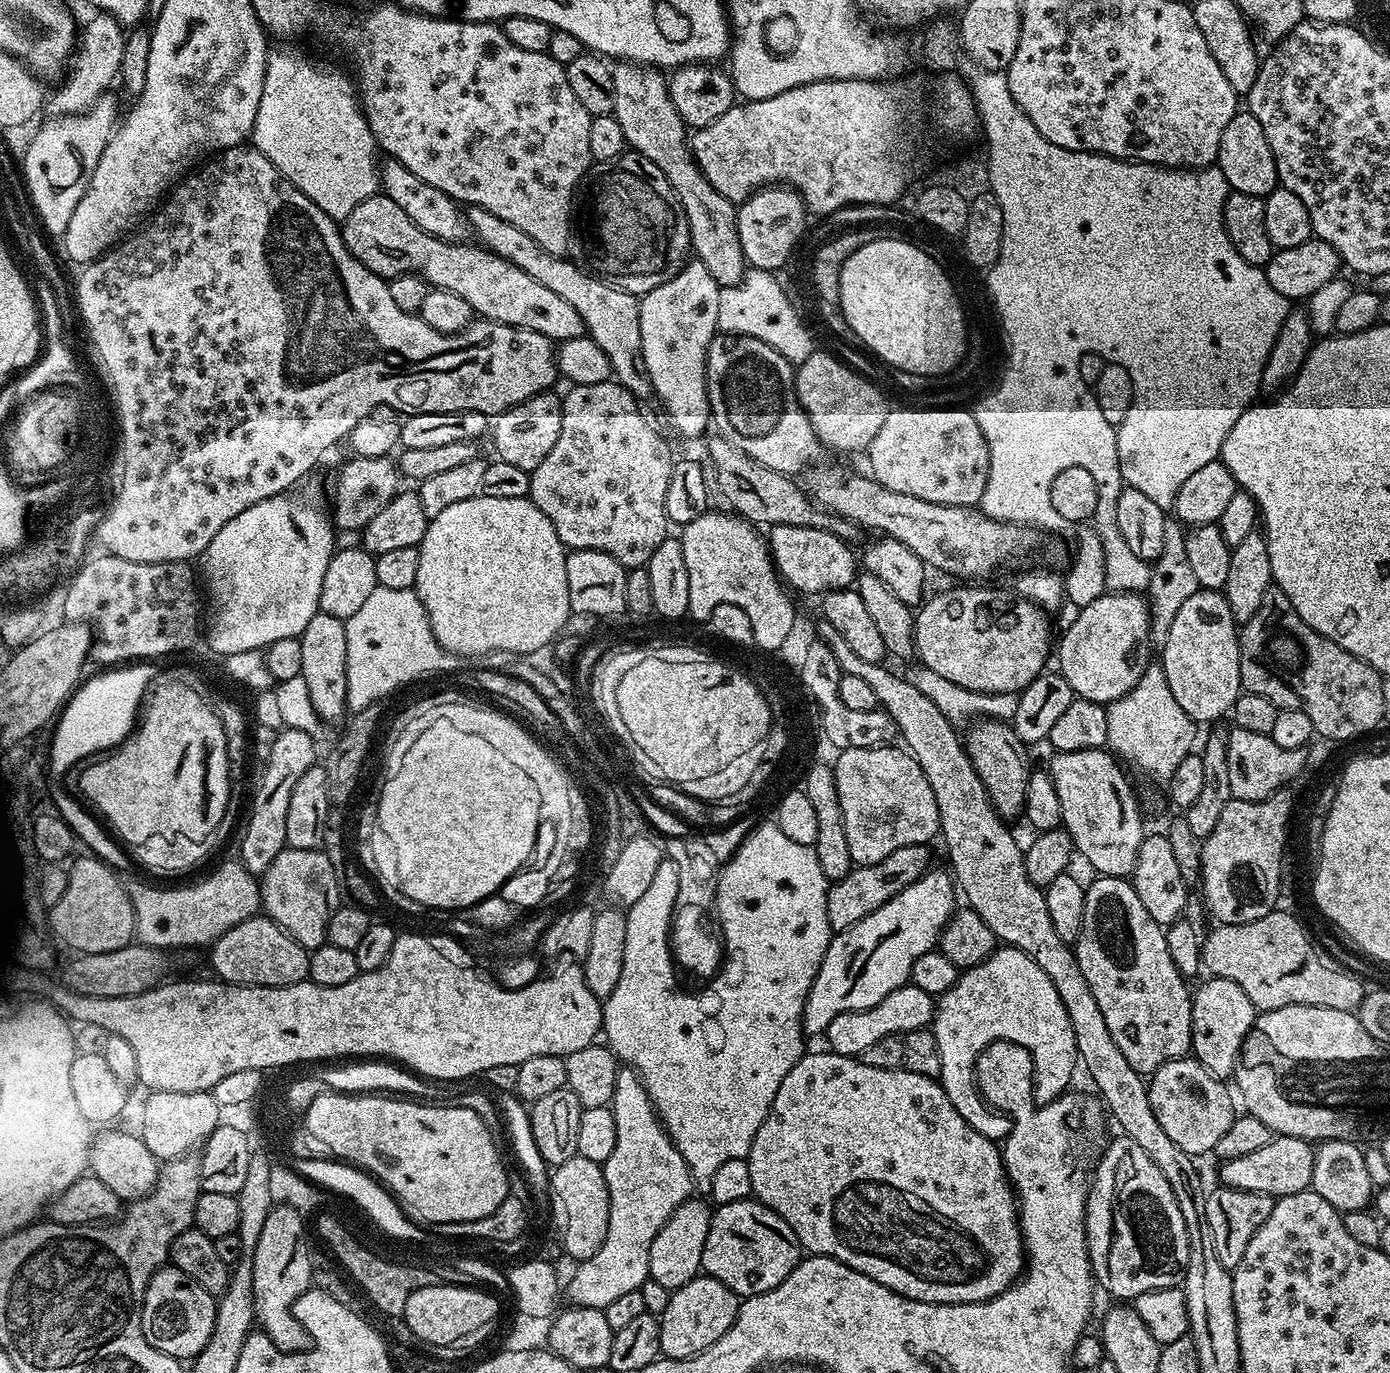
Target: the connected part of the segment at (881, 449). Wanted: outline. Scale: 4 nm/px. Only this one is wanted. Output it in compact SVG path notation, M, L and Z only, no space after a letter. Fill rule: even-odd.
M893 407L886 414L886 422L882 422L874 442L870 442L866 459L872 469L871 475L882 486L886 486L890 490L898 490L898 494L910 494L910 498L922 498L922 502L930 502L931 504L941 504L942 506L962 506L970 508L979 505L982 494L986 490L986 482L988 481L988 471L990 470L990 454L986 446L986 438L982 438L982 430L978 430L978 422L975 415L971 411L968 412L964 408L895 408Z

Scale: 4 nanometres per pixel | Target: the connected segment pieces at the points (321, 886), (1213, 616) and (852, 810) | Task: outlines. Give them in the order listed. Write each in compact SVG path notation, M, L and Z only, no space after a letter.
M285 847L262 877L260 902L268 919L305 950L311 950L328 943L328 927L342 904L340 892L342 896L341 873L325 851Z
M1200 588L1190 598L1183 602L1178 614L1171 623L1170 636L1162 647L1162 667L1166 674L1166 682L1170 682L1170 691L1174 693L1174 699L1178 706L1190 714L1197 725L1212 724L1231 713L1236 704L1236 699L1242 694L1240 682L1240 638L1238 625L1234 614L1230 610L1230 602L1224 596L1223 591L1212 591Z
M900 746L892 747L846 748L834 760L838 798L842 802L842 822L846 826L846 843L850 846L850 858L856 866L882 862L882 858L894 854L894 850L902 850L902 846L928 844L932 839L937 839L940 831L938 802L930 782L926 782L926 774L922 774L922 766L918 766L911 752Z

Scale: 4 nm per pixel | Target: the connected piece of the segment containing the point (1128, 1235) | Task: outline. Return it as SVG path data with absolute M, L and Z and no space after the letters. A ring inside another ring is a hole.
M1123 1134L1108 1144L1108 1149L1098 1157L1102 1165L1102 1174L1114 1172L1114 1190L1110 1204L1110 1242L1108 1256L1094 1256L1092 1274L1097 1285L1100 1284L1113 1296L1116 1302L1132 1302L1138 1294L1146 1294L1146 1290L1162 1290L1175 1288L1184 1279L1184 1271L1188 1265L1188 1239L1186 1238L1186 1222L1182 1222L1182 1210L1178 1210L1178 1201L1174 1198L1174 1190L1170 1190L1170 1182L1150 1157L1134 1142L1134 1138Z

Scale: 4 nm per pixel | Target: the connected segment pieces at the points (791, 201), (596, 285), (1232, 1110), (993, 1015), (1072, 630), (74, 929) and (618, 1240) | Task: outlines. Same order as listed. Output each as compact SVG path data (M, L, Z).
M765 186L753 192L749 200L739 205L736 213L738 236L741 238L741 249L746 260L754 262L755 267L769 270L785 267L789 263L792 251L796 248L796 243L800 240L800 235L804 232L804 216L806 217L804 202L800 199L799 192L791 187Z
M477 204L471 205L466 212L468 218L468 227L476 234L476 237L483 247L488 251L498 254L502 258L506 258L506 262L514 262L514 266L518 266L518 270L526 270L526 274L530 274L530 278L535 278L537 282L542 282L542 286L554 290L554 294L561 296L565 302L570 302L570 306L574 306L574 310L578 310L578 314L584 323L584 331L594 342L598 342L598 346L602 346L606 358L610 358L610 366L612 367L612 375L617 384L621 384L626 390L630 390L637 398L651 397L653 395L652 383L646 374L646 366L642 358L642 330L640 329L640 301L632 293L615 288L613 284L608 284L604 280L598 279L592 273L584 271L579 264L564 256L555 256L546 250L542 250L542 246L538 246L538 242L534 242L534 238L530 238L530 234L518 230L518 226L514 226L511 222L506 222L502 218L498 218L498 214L490 214L490 210L482 210L482 206Z
M1195 1058L1166 1062L1159 1070L1151 1073L1147 1081L1150 1110L1154 1110L1154 1118L1158 1118L1166 1135L1193 1158L1200 1158L1203 1152L1211 1153L1218 1146L1222 1134L1226 1134L1226 1130L1230 1130L1236 1120L1237 1101L1230 1088L1228 1093L1224 1084L1227 1083L1211 1076Z
M1007 946L997 947L980 964L961 971L956 984L936 1000L936 1015L933 1016L930 1031L938 1042L938 1058L942 1058L942 1070L938 1077L940 1085L946 1090L954 1110L974 1126L982 1135L1000 1142L1008 1135L1013 1126L1013 1119L989 1107L980 1095L976 1085L976 1060L980 1052L986 1050L991 1043L1005 1040L1017 1043L1029 1051L1033 1058L1035 1072L1035 1103L1048 1104L1057 1096L1064 1095L1072 1080L1072 1071L1078 1068L1074 1030L1070 1026L1070 1014L1066 1014L1066 1006L1062 1006L1062 998L1058 998L1058 990L1054 990L1054 982L1046 978L1046 974L1030 958L1030 954L1022 954L1022 950Z
M1105 591L1093 596L1096 597L1073 618L1064 637L1059 637L1054 660L1060 663L1060 675L1070 682L1073 697L1107 706L1130 694L1148 669L1151 614L1148 600L1135 592Z
M92 854L85 855L75 861L72 872L70 868L68 892L55 905L52 924L57 934L79 954L97 956L117 952L137 939L136 910L129 889L126 884L124 888L116 869Z
M621 1067L618 1082L614 1082L614 1098L611 1102L614 1123L618 1126L618 1143L614 1146L614 1154L606 1158L604 1177L610 1194L610 1226L606 1230L606 1242L602 1242L602 1250L594 1254L594 1258L579 1261L575 1265L576 1273L568 1280L568 1296L578 1308L605 1308L610 1306L621 1294L639 1292L645 1280L649 1279L648 1263L650 1262L650 1246L662 1230L662 1226L686 1202L694 1192L692 1175L668 1131L660 1123L654 1106L646 1094L640 1075L630 1067Z

